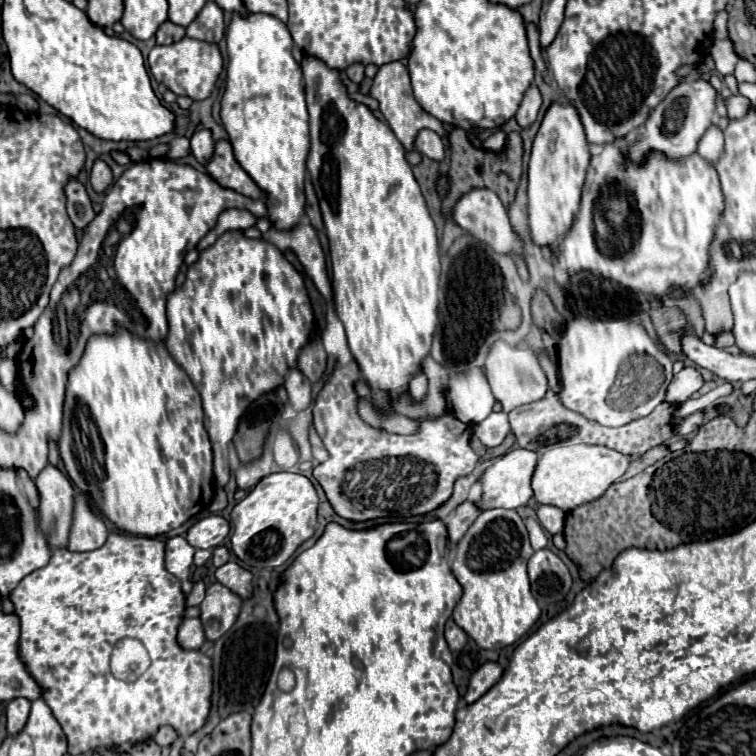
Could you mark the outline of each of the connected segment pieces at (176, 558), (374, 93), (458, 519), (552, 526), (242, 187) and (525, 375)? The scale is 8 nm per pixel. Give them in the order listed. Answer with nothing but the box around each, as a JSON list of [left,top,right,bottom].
[[166,536,196,596],[370,62,446,152],[446,500,480,548],[538,506,566,534],[206,140,262,198],[486,340,548,412]]

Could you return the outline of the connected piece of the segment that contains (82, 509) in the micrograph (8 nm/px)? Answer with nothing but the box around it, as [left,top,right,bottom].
[68,494,108,552]

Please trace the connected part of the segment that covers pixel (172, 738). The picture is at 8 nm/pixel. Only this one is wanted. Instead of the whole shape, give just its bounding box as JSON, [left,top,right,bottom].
[156,726,178,746]

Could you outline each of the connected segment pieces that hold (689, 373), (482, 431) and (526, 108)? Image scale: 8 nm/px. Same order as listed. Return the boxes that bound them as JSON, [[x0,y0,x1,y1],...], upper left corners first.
[[664,366,704,404],[474,412,508,448],[516,84,542,128]]

